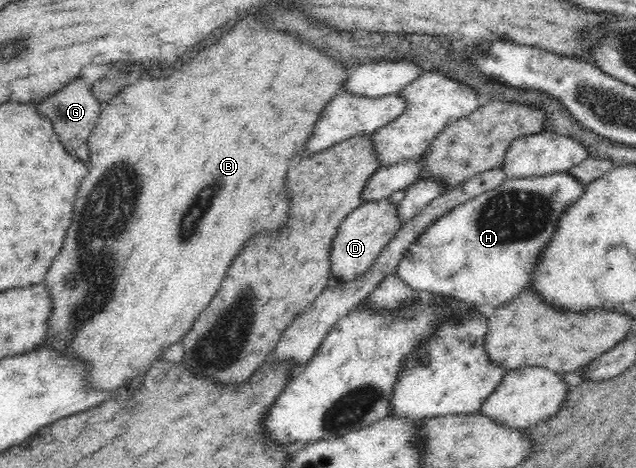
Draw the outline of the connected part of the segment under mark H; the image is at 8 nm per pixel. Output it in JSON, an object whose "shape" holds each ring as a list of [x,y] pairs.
{"shape":[[[567,172],[503,180],[499,188],[475,196],[475,199],[467,200],[465,204],[434,220],[419,236],[419,240],[415,240],[415,244],[402,254],[396,275],[408,287],[427,296],[446,296],[452,304],[459,302],[487,309],[502,306],[528,288],[540,252],[551,242],[560,217],[583,196],[585,188],[583,183]]]}

